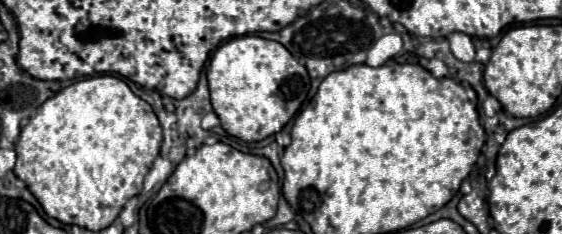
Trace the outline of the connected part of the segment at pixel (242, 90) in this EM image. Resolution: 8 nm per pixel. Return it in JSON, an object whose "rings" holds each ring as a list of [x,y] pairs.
{"rings":[[[257,35],[225,41],[209,61],[207,81],[211,105],[221,119],[221,127],[247,143],[279,133],[309,95],[307,69],[281,43]]]}

